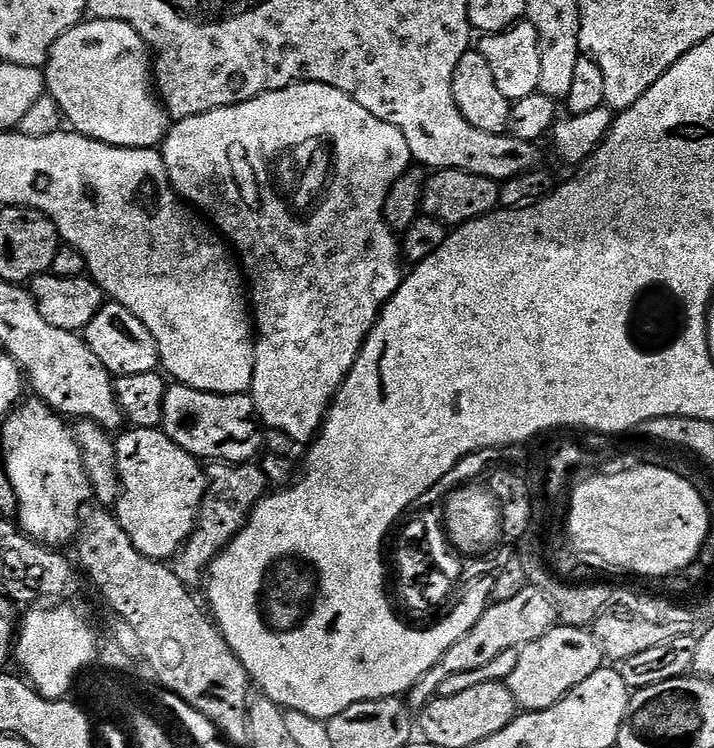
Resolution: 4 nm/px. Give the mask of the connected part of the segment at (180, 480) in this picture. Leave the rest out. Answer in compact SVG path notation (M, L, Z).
M129 427L127 430L121 431L116 440L116 457L118 458L118 474L120 475L120 501L114 509L117 522L122 526L122 530L126 530L126 534L130 534L130 542L134 542L136 549L142 554L146 554L146 558L161 562L171 561L176 553L183 548L186 541L191 538L192 532L196 529L196 522L200 519L200 507L204 502L204 495L208 493L208 478L205 465L186 450L182 450L182 446L175 444L160 428Z

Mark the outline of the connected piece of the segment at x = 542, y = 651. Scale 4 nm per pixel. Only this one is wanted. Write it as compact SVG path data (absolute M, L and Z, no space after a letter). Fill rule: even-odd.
M563 622L557 623L542 638L525 644L520 649L518 667L506 681L516 699L517 705L523 711L537 712L554 706L578 682L586 682L590 674L605 667L606 657L600 643L588 628L575 628Z

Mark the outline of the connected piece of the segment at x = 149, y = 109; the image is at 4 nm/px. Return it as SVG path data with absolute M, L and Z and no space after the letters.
M85 19L58 42L52 45L52 53L43 69L47 95L56 100L63 119L68 120L75 131L91 140L106 142L119 148L159 149L168 137L170 117L160 103L154 83L154 56L148 43L126 22L121 20Z

